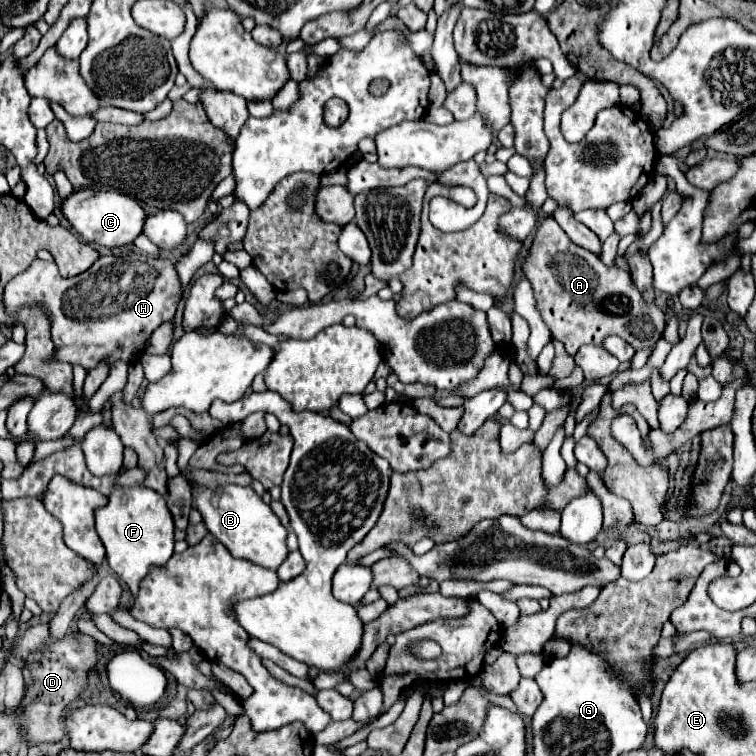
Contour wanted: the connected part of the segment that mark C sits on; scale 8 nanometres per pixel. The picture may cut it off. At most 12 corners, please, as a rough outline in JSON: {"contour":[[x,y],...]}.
{"contour":[[77,189],[61,213],[87,241],[131,243],[141,205],[117,191]]}

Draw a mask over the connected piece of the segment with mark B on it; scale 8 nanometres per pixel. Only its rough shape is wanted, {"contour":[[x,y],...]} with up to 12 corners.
{"contour":[[191,483],[233,557],[273,571],[287,529],[251,487]]}

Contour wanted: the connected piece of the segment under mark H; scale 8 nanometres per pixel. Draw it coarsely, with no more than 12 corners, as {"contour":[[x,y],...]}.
{"contour":[[99,257],[77,279],[35,259],[7,311],[51,311],[55,359],[135,361],[171,321],[167,259]]}

